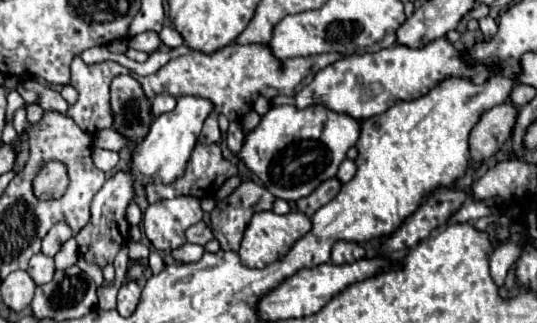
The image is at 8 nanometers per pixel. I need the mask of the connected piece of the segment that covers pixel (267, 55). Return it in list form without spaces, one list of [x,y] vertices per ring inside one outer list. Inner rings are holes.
[[[230,43],[228,47],[204,55],[200,51],[190,51],[188,55],[176,57],[168,61],[162,69],[158,69],[154,75],[138,77],[142,83],[148,99],[156,97],[158,93],[170,93],[174,97],[182,95],[196,95],[206,97],[214,103],[214,111],[208,115],[202,133],[198,137],[200,143],[214,143],[218,141],[220,129],[218,129],[218,115],[224,113],[230,121],[242,119],[248,111],[252,111],[254,101],[262,95],[266,99],[272,99],[276,95],[294,95],[302,87],[302,79],[316,69],[316,57],[298,57],[298,59],[276,59],[270,45],[260,43]]]

